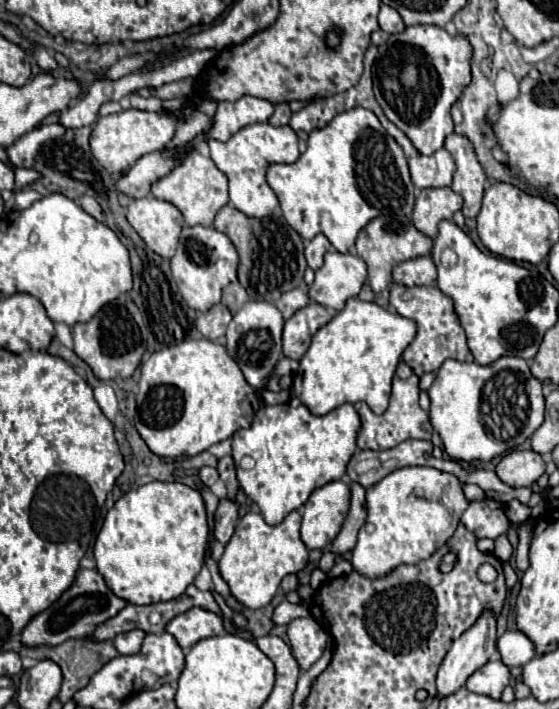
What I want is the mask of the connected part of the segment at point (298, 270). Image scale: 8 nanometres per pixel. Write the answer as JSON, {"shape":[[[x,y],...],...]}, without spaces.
{"shape":[[[225,206],[217,212],[213,226],[227,234],[235,244],[241,258],[237,270],[239,282],[251,300],[275,302],[283,292],[303,286],[303,274],[307,268],[303,256],[303,240],[279,212],[261,220],[253,220],[243,212],[237,212],[233,206]]]}

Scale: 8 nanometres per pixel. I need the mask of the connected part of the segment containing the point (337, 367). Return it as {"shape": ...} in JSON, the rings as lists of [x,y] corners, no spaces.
{"shape":[[[349,298],[347,306],[311,340],[309,350],[299,360],[303,370],[301,402],[315,416],[325,416],[345,402],[367,402],[373,414],[383,414],[391,396],[391,380],[403,350],[413,342],[417,324],[375,302]]]}

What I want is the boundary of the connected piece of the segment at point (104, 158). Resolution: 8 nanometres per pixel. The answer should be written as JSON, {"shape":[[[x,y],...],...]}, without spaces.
{"shape":[[[123,110],[119,114],[109,114],[97,120],[91,138],[89,138],[89,146],[91,152],[95,156],[95,160],[99,162],[99,166],[103,166],[103,170],[111,176],[121,174],[123,170],[131,168],[135,164],[137,158],[141,158],[143,154],[155,152],[155,150],[163,150],[173,134],[175,134],[175,126],[177,126],[177,118],[175,116],[165,116],[165,112],[141,112],[141,110]]]}

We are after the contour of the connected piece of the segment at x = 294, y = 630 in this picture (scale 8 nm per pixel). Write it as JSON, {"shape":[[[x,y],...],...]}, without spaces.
{"shape":[[[313,616],[289,622],[287,636],[291,642],[293,656],[301,670],[309,670],[321,658],[327,646],[327,630]]]}

